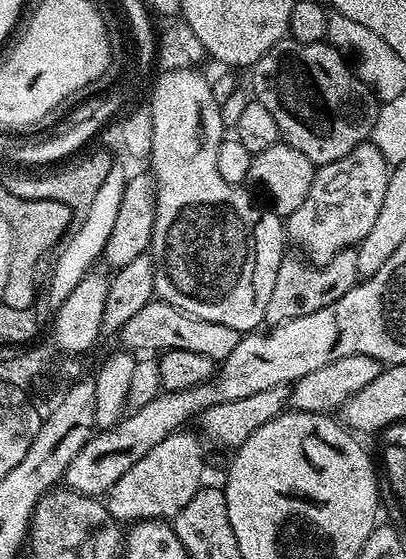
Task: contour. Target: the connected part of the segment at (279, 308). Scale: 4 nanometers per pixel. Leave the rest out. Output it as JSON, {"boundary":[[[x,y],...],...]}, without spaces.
{"boundary":[[[353,248],[336,254],[330,262],[322,267],[309,265],[307,260],[294,257],[292,255],[285,256],[279,265],[273,292],[270,293],[269,304],[266,305],[264,314],[264,323],[267,326],[280,326],[288,320],[317,312],[318,309],[340,300],[359,282],[357,253]]]}

